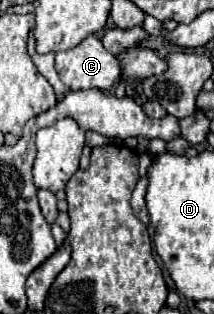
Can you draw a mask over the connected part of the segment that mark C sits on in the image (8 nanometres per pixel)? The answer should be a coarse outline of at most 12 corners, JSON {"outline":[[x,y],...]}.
{"outline":[[96,34],[56,54],[68,90],[110,90],[120,62]]}

